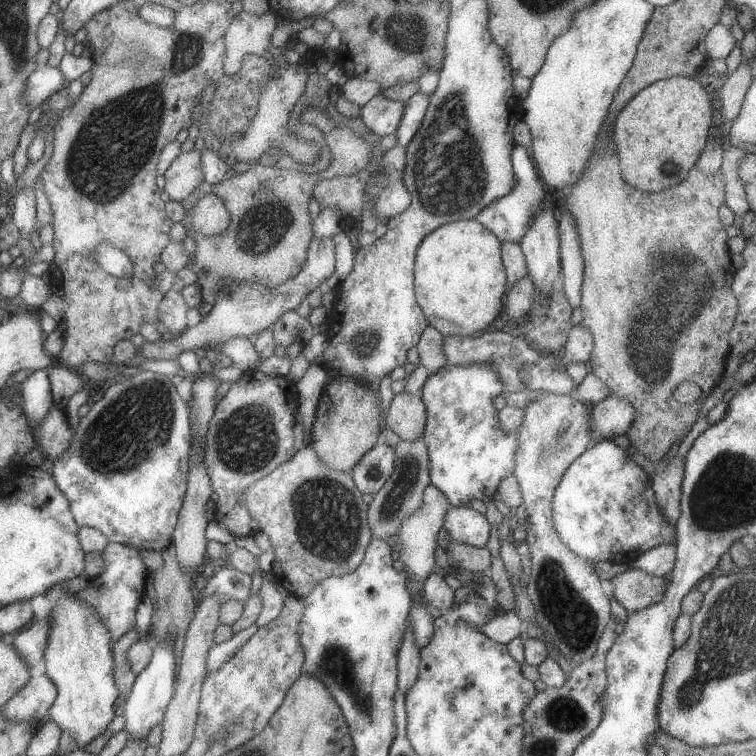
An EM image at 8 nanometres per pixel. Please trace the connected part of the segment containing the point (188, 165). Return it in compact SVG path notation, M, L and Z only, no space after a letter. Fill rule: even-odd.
M191 150L180 153L163 174L164 191L169 200L179 203L204 179L200 168L200 152Z

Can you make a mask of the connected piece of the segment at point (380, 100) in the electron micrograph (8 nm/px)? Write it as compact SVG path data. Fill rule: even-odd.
M380 92L360 109L362 125L372 134L379 137L394 136L404 112L404 104L388 100Z

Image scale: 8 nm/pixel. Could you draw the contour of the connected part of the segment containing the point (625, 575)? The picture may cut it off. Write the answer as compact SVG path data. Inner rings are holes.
M628 569L609 581L613 586L613 597L630 613L656 604L667 586L662 577L648 576L636 569Z

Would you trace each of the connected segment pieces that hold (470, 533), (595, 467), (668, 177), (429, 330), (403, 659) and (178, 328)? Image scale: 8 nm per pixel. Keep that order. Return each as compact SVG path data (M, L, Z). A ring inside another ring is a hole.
M469 506L449 508L442 525L453 542L474 548L485 547L490 534L489 526L486 517Z
M607 439L587 448L561 476L550 501L552 526L558 540L574 556L589 563L603 561L628 565L646 551L675 542L674 526L658 510L650 477L625 453Z
M690 77L662 79L637 92L612 125L623 180L647 193L662 192L683 182L707 143L711 124L710 99L697 80Z
M428 324L415 346L419 354L418 365L423 366L430 374L441 371L441 368L448 364L444 354L443 340L444 337Z
M408 620L408 628L396 655L396 689L399 689L401 693L407 693L409 686L417 680L419 662L419 648L412 640L410 621Z
M170 289L162 296L156 312L158 322L162 322L167 328L167 337L182 334L186 330L187 311L188 308L179 291Z

